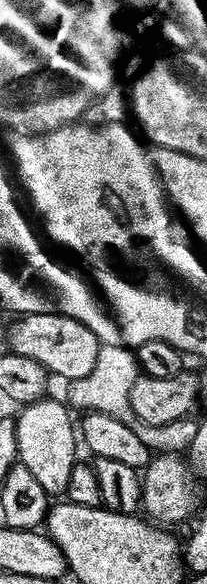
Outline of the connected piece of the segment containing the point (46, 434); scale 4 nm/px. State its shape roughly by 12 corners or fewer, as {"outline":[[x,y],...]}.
{"outline":[[45,400],[20,419],[20,465],[53,507],[72,502],[65,411]]}

